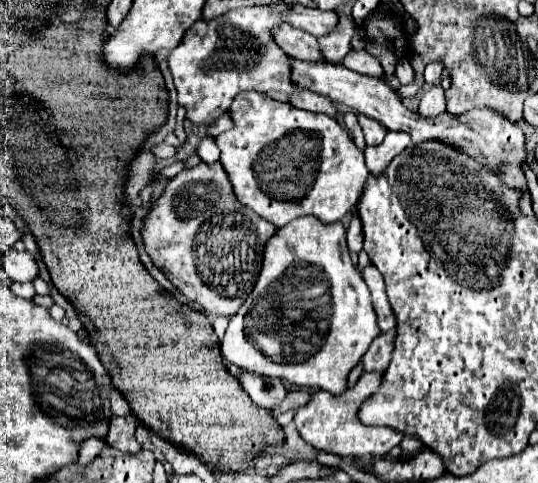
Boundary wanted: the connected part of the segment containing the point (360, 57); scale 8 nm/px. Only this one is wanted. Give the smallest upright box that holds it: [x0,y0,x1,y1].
[343,50,383,78]

